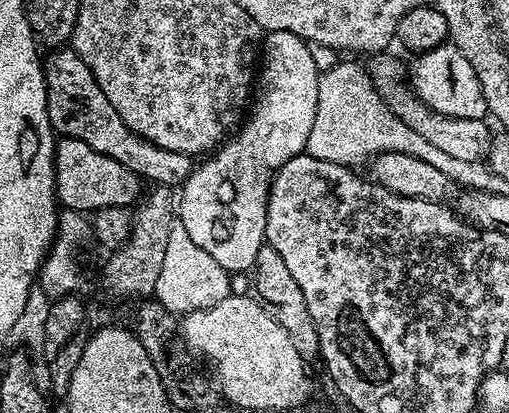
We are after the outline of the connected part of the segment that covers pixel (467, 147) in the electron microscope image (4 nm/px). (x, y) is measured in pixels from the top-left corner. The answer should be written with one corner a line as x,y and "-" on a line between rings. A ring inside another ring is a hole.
389,52
374,53
370,60
367,69
380,99
389,105
395,116
401,118
407,126
420,134
421,138
428,139
433,146
440,147
445,154
450,154
453,158
477,161
486,155
488,146
491,145
493,132
492,129
489,130
484,119
453,119
451,116
441,115
431,110
408,85
406,88
403,80
405,68
402,68
400,62
389,55

